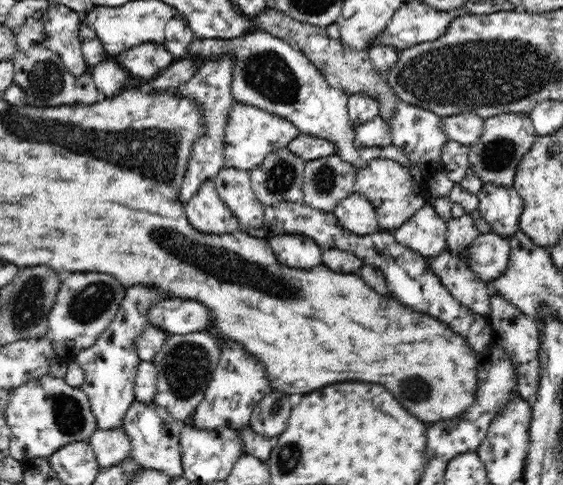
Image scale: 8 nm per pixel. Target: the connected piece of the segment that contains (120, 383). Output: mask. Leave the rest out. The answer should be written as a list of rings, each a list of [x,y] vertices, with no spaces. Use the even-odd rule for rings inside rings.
[[[139,284],[126,287],[115,318],[93,346],[76,355],[76,362],[84,371],[84,383],[81,389],[89,397],[90,407],[99,429],[122,428],[123,416],[135,401],[135,379],[141,362],[135,351],[135,340],[151,325],[147,322],[147,312],[153,304],[157,304],[157,300],[163,298],[166,298],[163,292],[153,288],[153,285]]]

